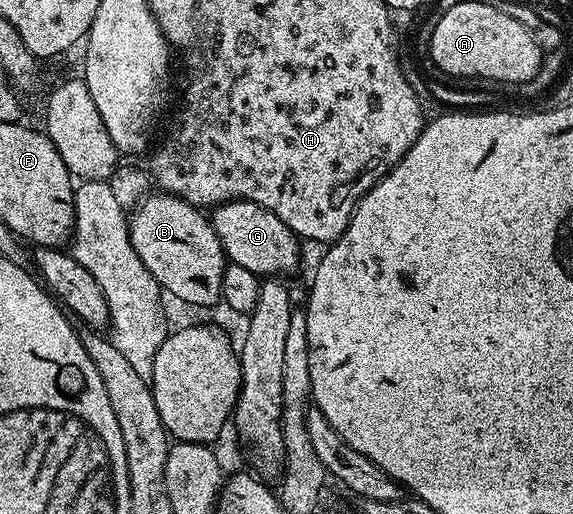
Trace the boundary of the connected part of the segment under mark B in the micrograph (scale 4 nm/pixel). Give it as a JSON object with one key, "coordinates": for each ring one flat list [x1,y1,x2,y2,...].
{"coordinates":[[153,192,142,198,140,206,132,211,128,223,131,244,139,254,139,260,146,265,147,271,166,295,174,294,189,306,213,306,221,302,227,259,225,249,219,244,219,236,204,209,192,206,187,200,173,194]]}

